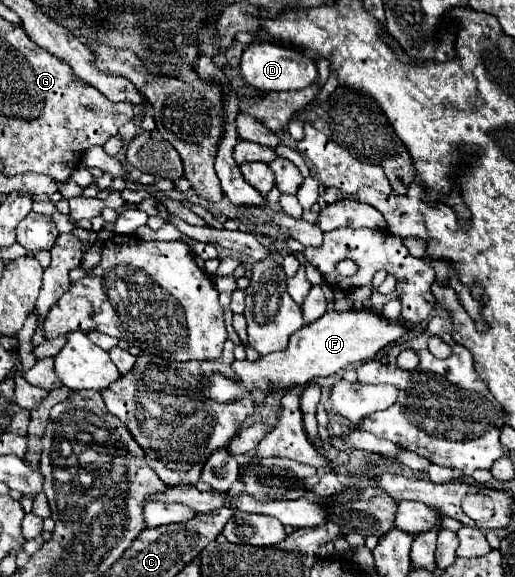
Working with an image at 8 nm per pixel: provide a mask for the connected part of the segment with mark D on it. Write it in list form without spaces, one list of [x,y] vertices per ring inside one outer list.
[[[255,41],[247,45],[241,55],[239,75],[257,91],[291,91],[291,89],[305,89],[317,81],[317,67],[315,61],[303,55],[297,49],[275,45],[267,41]]]

